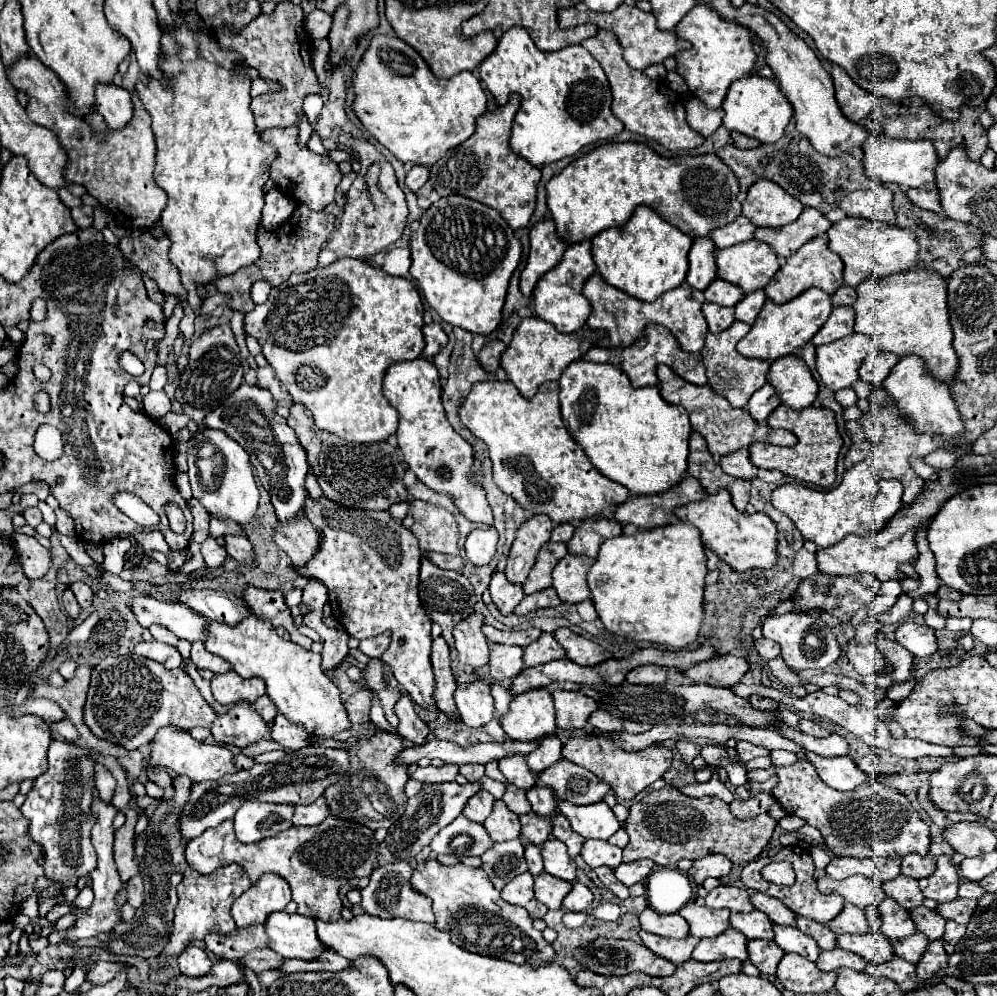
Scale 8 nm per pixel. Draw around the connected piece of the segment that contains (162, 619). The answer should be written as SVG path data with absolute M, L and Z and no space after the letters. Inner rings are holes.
M134 595L130 597L130 605L136 621L144 629L148 629L150 625L162 625L180 639L188 641L206 639L204 627L208 625L208 621L180 603L162 603L152 597Z

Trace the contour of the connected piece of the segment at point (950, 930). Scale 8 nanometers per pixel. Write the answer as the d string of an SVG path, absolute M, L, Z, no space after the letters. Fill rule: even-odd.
M946 921L946 931L944 931L944 943L946 943L946 953L950 955L956 947L956 943L962 939L964 935L964 925L958 925L954 921Z

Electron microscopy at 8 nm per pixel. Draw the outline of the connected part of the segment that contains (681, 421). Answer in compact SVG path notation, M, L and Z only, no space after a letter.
M586 359L570 363L560 375L558 383L564 425L602 475L628 487L632 495L664 493L684 477L688 467L688 437L692 433L688 413L680 405L666 403L660 397L660 389L656 385L632 387L630 377L620 367L608 363L592 363Z

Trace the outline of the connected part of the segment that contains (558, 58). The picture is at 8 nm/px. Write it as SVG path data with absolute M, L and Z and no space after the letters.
M512 27L500 37L498 47L482 61L478 73L498 105L504 105L510 93L522 97L508 143L518 157L536 167L572 157L584 145L610 139L624 131L624 125L610 111L610 83L600 63L580 45L544 53L534 45L524 27Z

